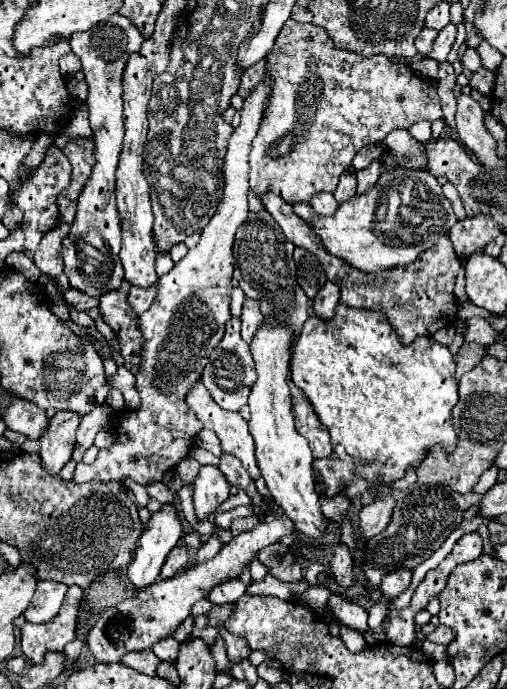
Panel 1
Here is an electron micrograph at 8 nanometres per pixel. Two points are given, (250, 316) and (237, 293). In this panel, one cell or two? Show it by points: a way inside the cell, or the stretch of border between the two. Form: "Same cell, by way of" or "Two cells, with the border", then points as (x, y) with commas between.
Two cells, with the border (240, 318), (243, 312), (243, 304), (245, 303), (246, 299)

